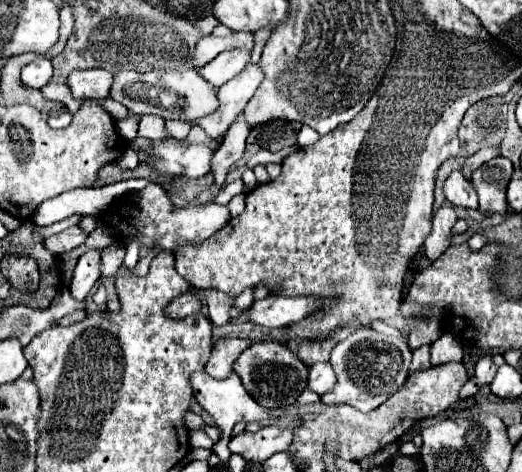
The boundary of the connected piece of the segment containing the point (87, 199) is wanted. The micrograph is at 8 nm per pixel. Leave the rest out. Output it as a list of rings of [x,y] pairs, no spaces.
[[[130,179],[109,184],[106,187],[98,187],[98,189],[94,187],[92,189],[70,189],[70,191],[60,193],[54,199],[42,201],[32,215],[32,221],[36,225],[46,227],[70,215],[98,215],[120,195],[128,191],[140,191],[150,182],[150,179]]]

